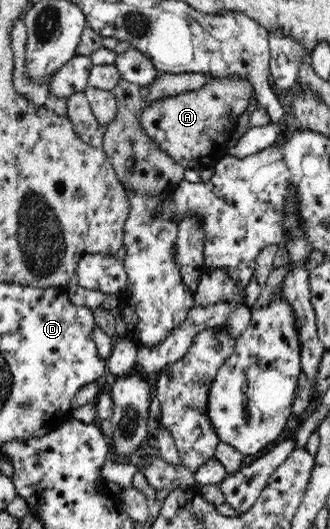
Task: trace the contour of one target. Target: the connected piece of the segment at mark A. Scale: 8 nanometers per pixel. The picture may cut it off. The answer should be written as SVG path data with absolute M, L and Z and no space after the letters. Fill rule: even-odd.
M247 76L209 77L204 86L199 89L156 99L144 104L139 110L138 119L140 120L138 122L140 128L148 135L149 141L157 150L169 155L177 165L185 170L195 169L200 171L201 169L207 169L207 167L214 167L220 159L226 157L230 151L228 143L231 132L235 129L239 117L255 107L254 103L255 90L253 90Z

